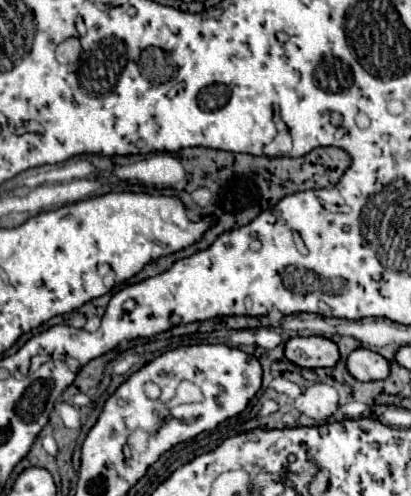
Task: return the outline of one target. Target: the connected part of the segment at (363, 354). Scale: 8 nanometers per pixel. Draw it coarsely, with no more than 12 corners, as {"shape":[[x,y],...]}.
{"shape":[[368,348],[348,356],[356,380],[384,380],[390,362]]}

